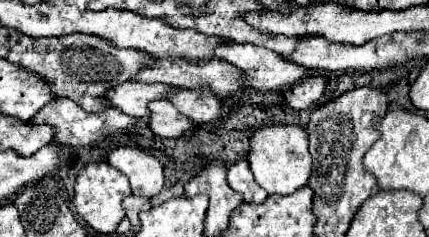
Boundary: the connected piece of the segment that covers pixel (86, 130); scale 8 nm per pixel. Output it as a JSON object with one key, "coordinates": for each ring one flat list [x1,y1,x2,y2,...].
{"coordinates":[[55,98,53,102,49,102,47,106,43,106,43,110,39,110,35,114,35,118,29,120,29,124,49,124,55,130,53,140,57,144,63,146,87,146,91,142,97,142,121,128,127,128,131,124,135,124,137,118,129,118,125,114,121,114,121,110,117,108,105,108,101,112,85,112,81,106,77,106,73,100,69,98]]}

